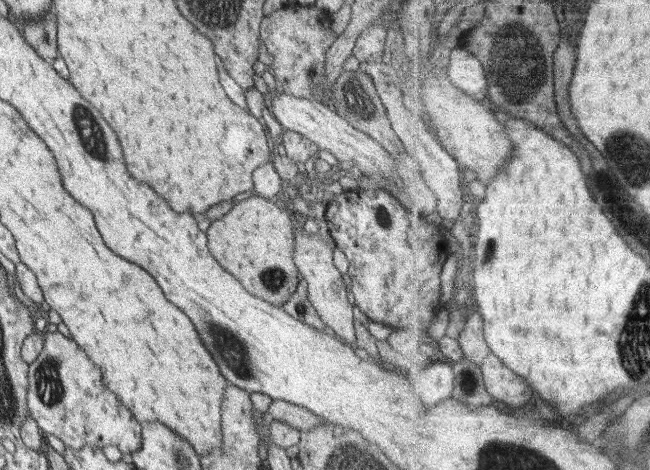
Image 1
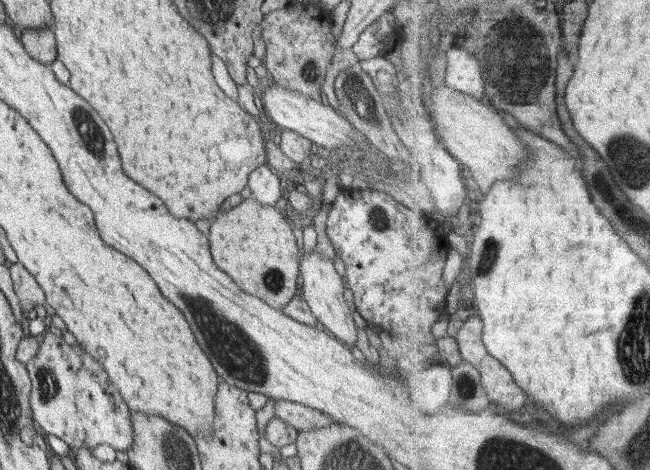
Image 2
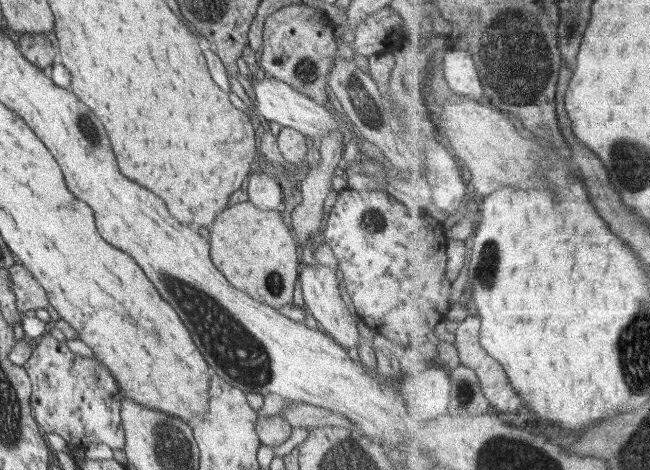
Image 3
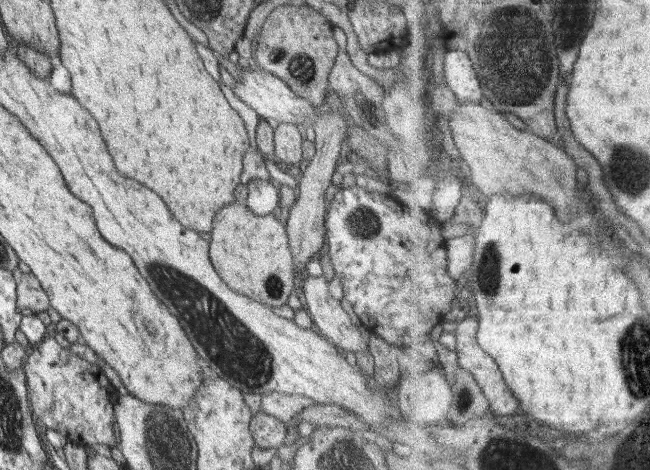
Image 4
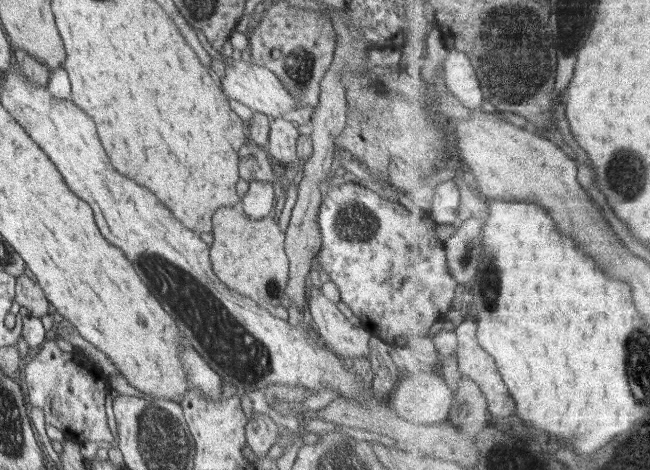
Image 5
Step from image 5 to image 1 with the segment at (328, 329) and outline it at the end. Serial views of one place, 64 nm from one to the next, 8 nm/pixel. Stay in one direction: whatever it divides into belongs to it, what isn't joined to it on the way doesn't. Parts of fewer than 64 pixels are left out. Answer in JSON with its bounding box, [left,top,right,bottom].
[294,225,355,345]

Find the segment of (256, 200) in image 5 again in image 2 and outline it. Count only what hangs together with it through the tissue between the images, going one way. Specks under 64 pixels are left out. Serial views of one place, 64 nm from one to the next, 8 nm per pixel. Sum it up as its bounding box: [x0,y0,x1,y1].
[248,164,282,205]

